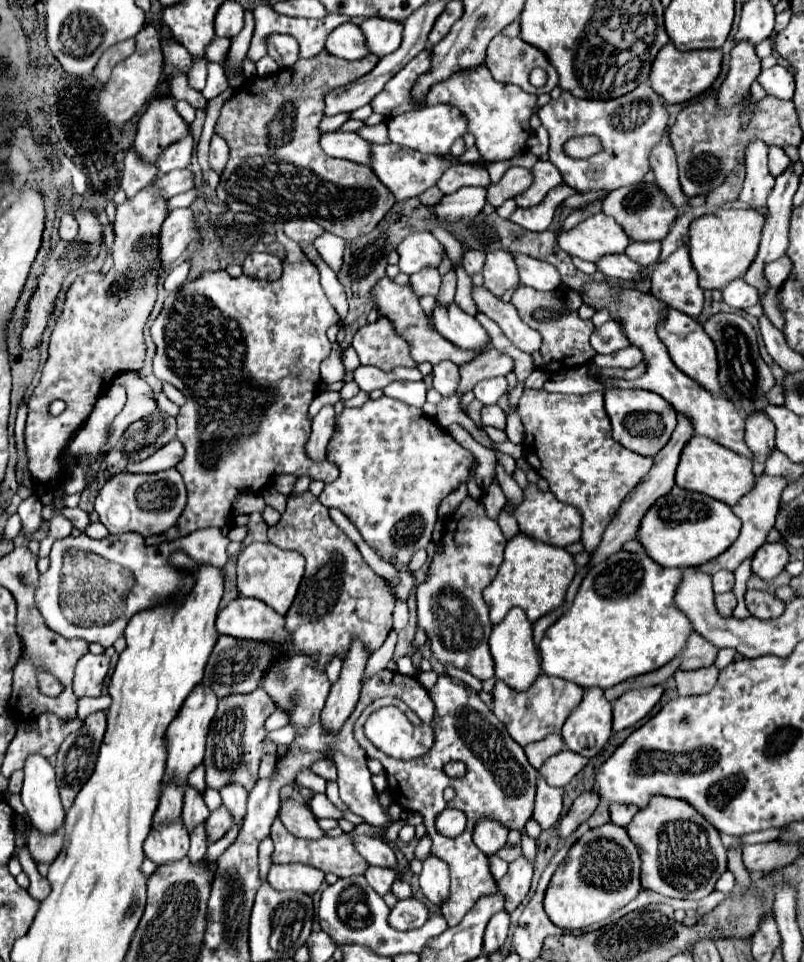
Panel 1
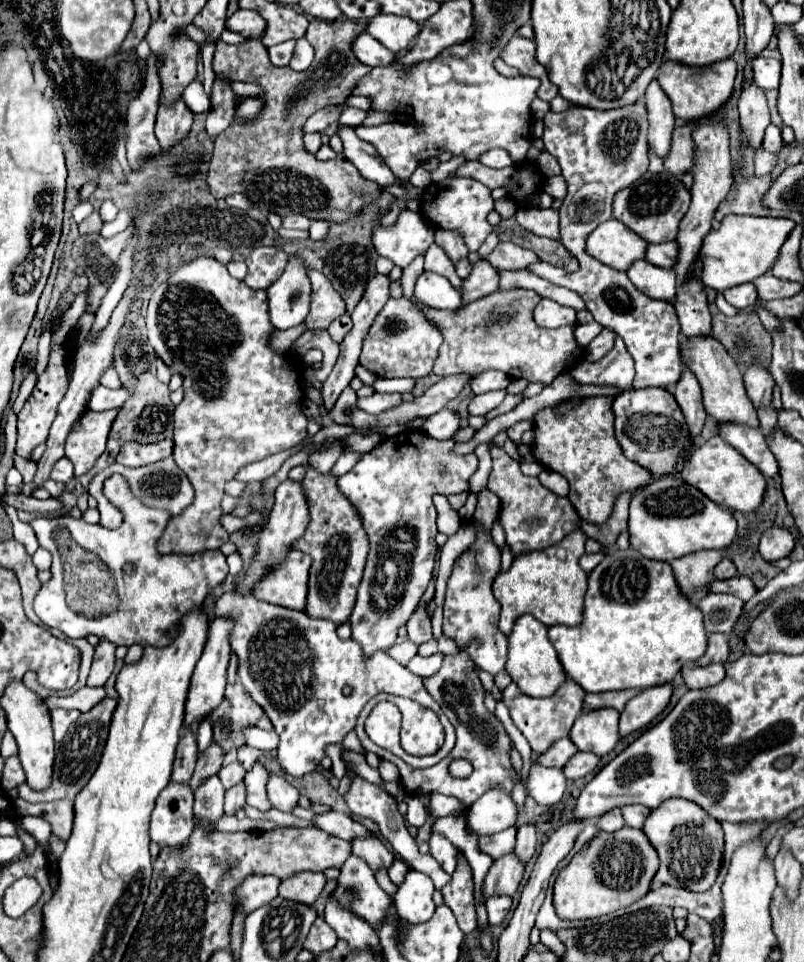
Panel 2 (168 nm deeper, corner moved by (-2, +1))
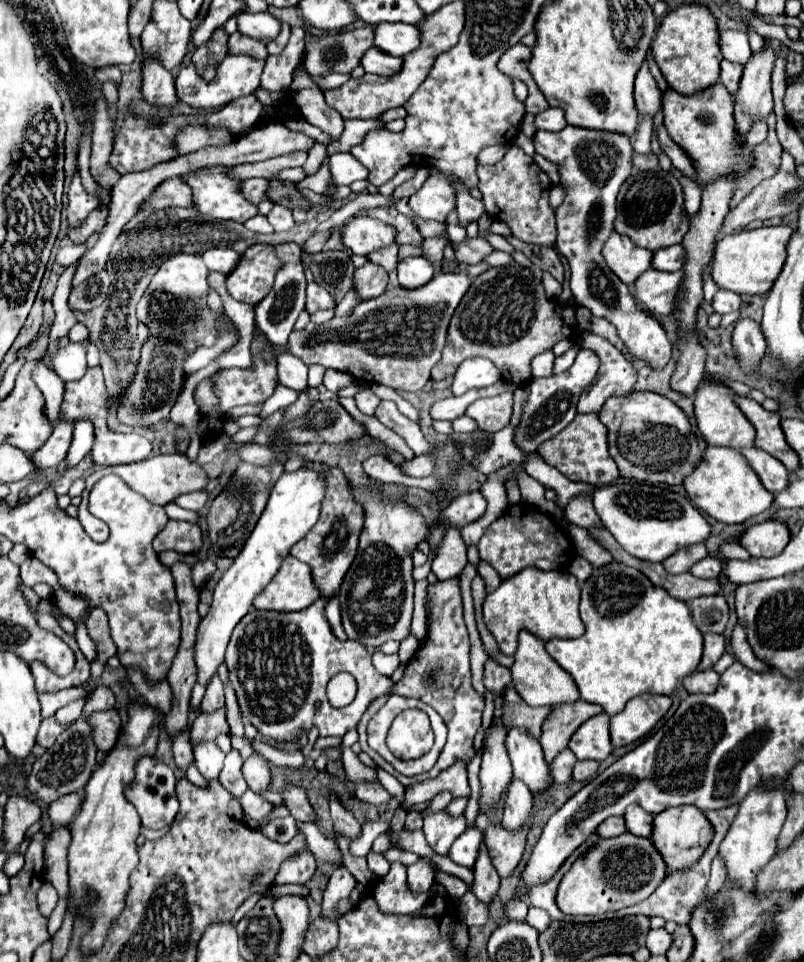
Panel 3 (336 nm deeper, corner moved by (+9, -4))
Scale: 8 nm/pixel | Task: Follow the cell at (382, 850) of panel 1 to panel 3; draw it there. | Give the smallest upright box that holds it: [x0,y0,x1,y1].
[282,784,316,822]

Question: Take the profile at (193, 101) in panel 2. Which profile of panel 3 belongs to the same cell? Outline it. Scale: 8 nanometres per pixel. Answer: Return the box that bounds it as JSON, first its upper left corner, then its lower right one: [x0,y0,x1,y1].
[176,54,266,110]

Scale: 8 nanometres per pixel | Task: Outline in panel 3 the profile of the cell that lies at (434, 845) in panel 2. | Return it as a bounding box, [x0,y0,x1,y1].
[424,810,466,856]

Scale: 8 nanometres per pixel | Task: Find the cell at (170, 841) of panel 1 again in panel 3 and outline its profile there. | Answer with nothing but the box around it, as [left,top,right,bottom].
[124,756,178,830]

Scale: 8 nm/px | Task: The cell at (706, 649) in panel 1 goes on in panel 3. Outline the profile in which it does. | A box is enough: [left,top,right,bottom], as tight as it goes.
[698,634,724,670]

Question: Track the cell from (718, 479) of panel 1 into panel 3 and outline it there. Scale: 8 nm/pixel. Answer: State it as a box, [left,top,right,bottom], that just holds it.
[684,446,774,524]

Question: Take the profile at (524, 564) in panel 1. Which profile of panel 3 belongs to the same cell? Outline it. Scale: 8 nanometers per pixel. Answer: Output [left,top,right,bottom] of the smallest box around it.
[484,570,584,656]

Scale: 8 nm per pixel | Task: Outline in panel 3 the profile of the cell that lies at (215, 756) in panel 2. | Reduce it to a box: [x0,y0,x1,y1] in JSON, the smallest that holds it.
[190,708,228,740]

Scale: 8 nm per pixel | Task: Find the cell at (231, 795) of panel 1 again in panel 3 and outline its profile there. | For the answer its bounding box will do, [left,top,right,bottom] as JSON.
[192,740,224,780]

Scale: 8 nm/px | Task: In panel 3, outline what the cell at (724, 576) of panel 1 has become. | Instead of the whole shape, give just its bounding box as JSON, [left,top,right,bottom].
[690,556,722,578]

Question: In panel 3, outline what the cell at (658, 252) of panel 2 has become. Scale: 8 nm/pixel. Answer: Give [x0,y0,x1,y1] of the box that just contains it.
[652,244,686,272]

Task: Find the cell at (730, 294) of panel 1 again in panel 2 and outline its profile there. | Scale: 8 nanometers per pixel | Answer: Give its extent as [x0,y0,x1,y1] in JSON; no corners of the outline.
[723,283,757,309]

